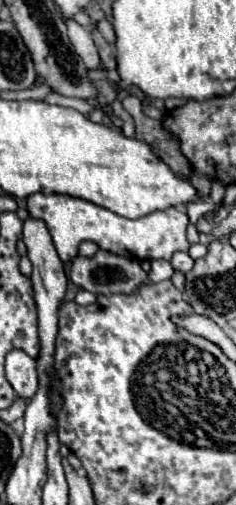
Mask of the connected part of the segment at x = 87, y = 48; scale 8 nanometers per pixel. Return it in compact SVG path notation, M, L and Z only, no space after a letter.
M73 19L67 21L67 29L69 29L69 39L73 43L73 49L83 59L83 63L87 65L87 69L101 69L99 55L97 55L97 47L95 47L95 43L91 39L89 29L81 27Z

